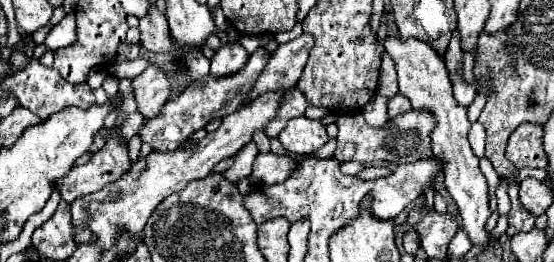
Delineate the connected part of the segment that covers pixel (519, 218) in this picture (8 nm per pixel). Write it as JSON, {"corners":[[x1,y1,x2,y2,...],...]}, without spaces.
{"corners":[[513,183,511,187,509,187,509,197,511,197,511,211,509,211,509,227,507,227,507,231,505,231,505,235,515,235,515,233,527,233,527,231,531,231,533,229,533,225,535,225,535,217,533,215,529,215,527,211,523,211,523,207,521,207,521,203,517,201,517,191,519,191,519,187]]}

